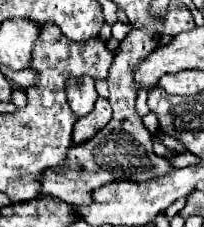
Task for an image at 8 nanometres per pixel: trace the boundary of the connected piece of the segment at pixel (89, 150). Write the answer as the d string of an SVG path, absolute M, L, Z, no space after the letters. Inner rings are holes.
M135 28L127 34L127 38L119 46L119 52L107 76L113 118L91 140L85 140L83 144L75 144L71 152L67 154L67 164L63 168L43 174L41 194L53 194L75 206L89 206L93 204L93 192L99 186L119 182L119 180L145 182L149 178L175 172L175 168L171 166L167 158L157 156L153 152L153 134L145 128L141 116L135 110L135 100L137 100L137 88L135 88L135 78L133 78L135 66L145 56L149 56L149 52L157 48L157 44L159 44L159 34L153 34L147 30L135 30Z

